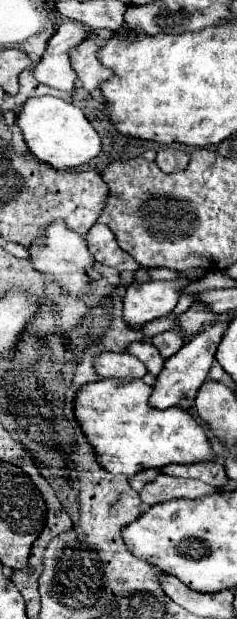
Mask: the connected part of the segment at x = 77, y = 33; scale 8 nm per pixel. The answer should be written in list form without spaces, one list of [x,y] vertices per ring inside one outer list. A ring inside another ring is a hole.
[[[76,19],[64,21],[58,27],[56,35],[48,41],[44,57],[34,69],[36,79],[42,85],[62,89],[62,91],[72,91],[76,85],[76,73],[70,65],[68,51],[72,47],[78,47],[86,37],[88,37],[88,31],[84,23]]]

